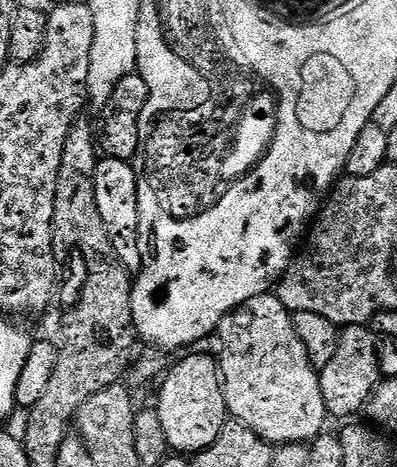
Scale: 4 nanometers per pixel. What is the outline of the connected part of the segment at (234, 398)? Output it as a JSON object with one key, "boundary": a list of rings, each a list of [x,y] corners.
{"boundary":[[[269,292],[257,298],[251,298],[246,304],[242,304],[236,310],[231,310],[220,322],[219,338],[221,344],[224,345],[224,351],[218,354],[220,383],[224,386],[224,399],[228,405],[228,413],[235,421],[243,422],[259,438],[264,439],[269,444],[308,444],[311,443],[313,438],[318,437],[322,433],[325,429],[324,418],[326,419],[326,411],[324,409],[324,401],[322,400],[322,388],[320,387],[320,376],[317,367],[313,366],[311,360],[309,360],[302,340],[298,340],[298,332],[294,332],[292,314],[280,303],[280,299],[276,297],[275,293]]]}

